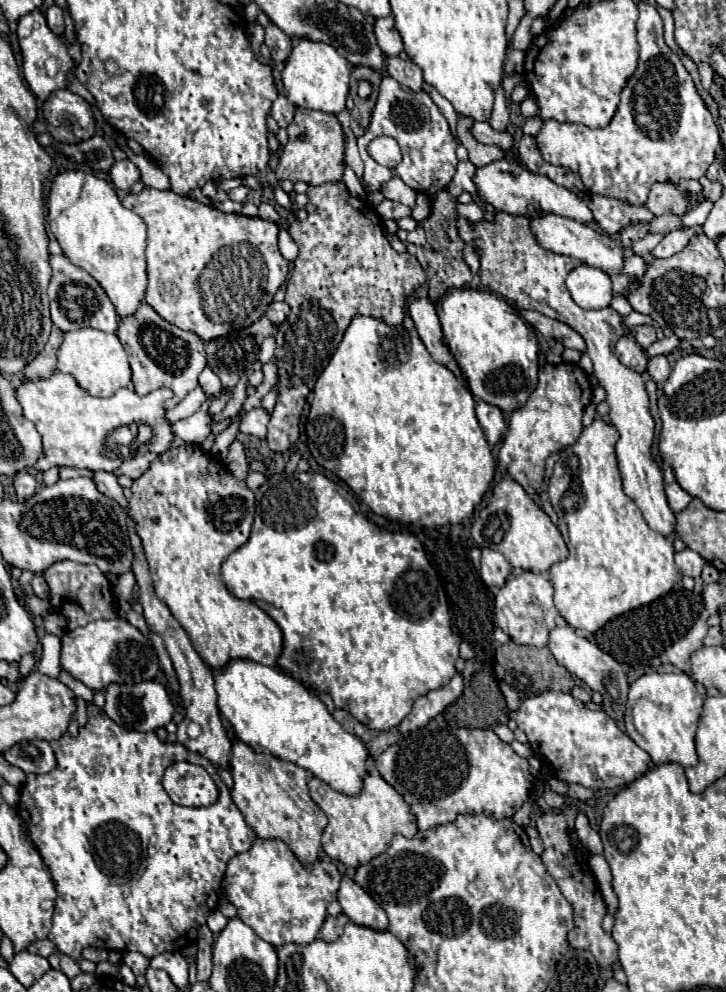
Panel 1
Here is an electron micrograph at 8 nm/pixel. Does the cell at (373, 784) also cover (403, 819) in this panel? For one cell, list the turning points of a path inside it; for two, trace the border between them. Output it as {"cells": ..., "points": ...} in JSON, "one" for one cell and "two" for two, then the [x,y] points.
{"cells":"one","points":[[401,808]]}

